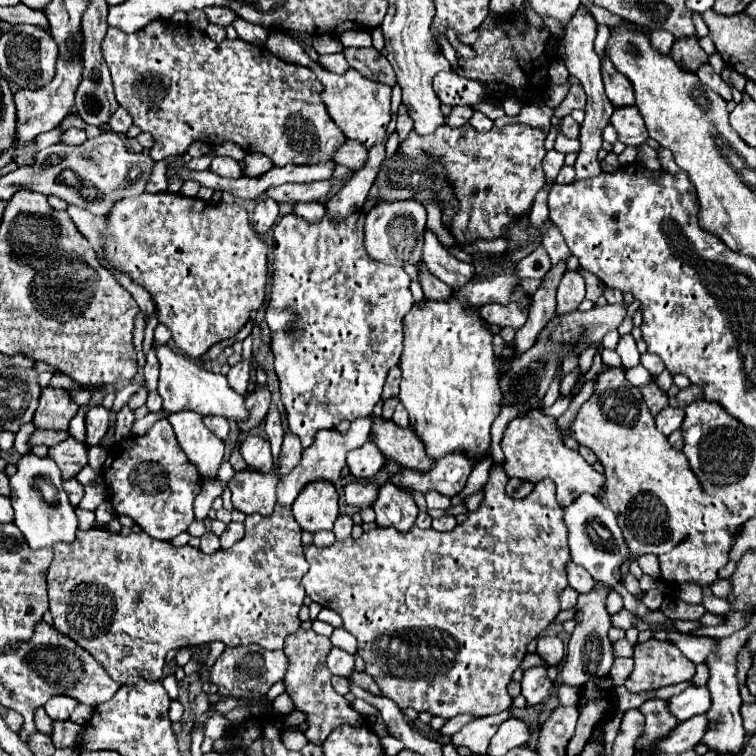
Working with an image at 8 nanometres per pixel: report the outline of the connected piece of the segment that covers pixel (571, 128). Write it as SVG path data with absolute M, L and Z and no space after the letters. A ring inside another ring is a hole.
M564 116L564 124L562 124L562 134L568 138L578 138L580 134L580 126L574 122L572 116Z

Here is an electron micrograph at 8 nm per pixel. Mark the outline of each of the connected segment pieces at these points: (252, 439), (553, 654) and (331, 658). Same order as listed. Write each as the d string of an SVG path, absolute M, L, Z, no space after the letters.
M246 436L244 442L240 444L240 454L246 460L248 468L254 468L264 474L274 470L270 444L268 444L268 440L264 440L260 436Z
M556 636L538 638L538 656L548 664L558 664L564 658L564 646Z
M332 648L326 658L326 666L332 674L340 674L340 676L348 678L350 672L354 670L354 656L340 648Z

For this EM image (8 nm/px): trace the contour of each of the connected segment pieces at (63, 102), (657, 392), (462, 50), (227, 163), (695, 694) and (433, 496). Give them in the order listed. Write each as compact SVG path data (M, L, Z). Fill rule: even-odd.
M58 60L56 64L56 76L50 84L46 84L44 88L38 90L18 90L14 94L14 102L18 108L18 128L16 128L16 144L18 150L14 152L14 162L18 162L18 166L24 164L32 164L34 160L34 138L42 132L48 132L52 128L56 128L56 124L60 124L60 120L64 120L64 116L68 112L72 112L74 108L74 92L80 84L80 76L82 76L82 68L80 68L80 60L76 60L76 64L64 64L64 60Z
M654 382L642 386L640 390L642 390L642 396L644 396L648 408L652 410L652 414L658 414L662 408L668 406L668 394L662 392Z
M448 29L446 35L450 44L461 57L473 58L475 56L475 51L473 48L470 45L462 44L459 40L457 40L456 35L452 29Z
M216 156L212 160L212 166L210 170L218 176L224 176L224 178L240 178L242 176L242 168L236 160L228 158L228 156Z
M690 686L678 696L672 696L666 700L668 712L678 720L684 722L696 714L704 714L710 704L710 692L708 686Z
M428 492L426 494L426 504L428 504L428 508L442 508L442 510L446 510L450 506L450 498L440 494L440 492Z

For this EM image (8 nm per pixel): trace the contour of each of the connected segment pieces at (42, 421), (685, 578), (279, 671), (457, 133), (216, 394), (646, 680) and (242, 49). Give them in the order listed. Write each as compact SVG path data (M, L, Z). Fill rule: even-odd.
M44 388L38 410L34 414L34 426L42 430L68 430L68 422L76 416L78 404L64 388Z
M730 528L720 530L716 536L688 536L680 544L676 544L668 554L660 554L660 578L672 586L680 586L682 582L696 582L698 586L712 586L718 580L718 570L728 564L730 548L734 546L736 536Z
M256 644L226 648L210 668L210 682L218 686L218 694L232 694L240 700L258 700L272 684L284 678L288 668L288 656L282 650L264 650Z
M442 124L428 136L420 136L412 130L398 152L384 158L376 182L368 192L368 200L416 200L440 208L438 194L448 186L458 200L458 212L448 226L454 240L458 244L470 244L478 238L500 238L510 222L530 212L534 196L544 186L544 140L546 132L528 124L494 126L488 132L476 132L470 124L458 128Z
M154 344L160 360L160 382L158 382L158 394L164 400L164 410L166 412L180 412L180 410L194 410L202 416L214 414L214 416L224 416L228 420L236 422L246 422L250 418L250 412L246 408L246 396L238 394L230 384L224 374L210 372L202 368L200 364L192 362L184 354L172 352L166 344Z
M650 638L648 642L638 642L634 646L634 672L626 678L624 686L630 692L646 692L660 686L692 680L694 672L696 672L696 664L692 660L686 660L686 656L676 648L676 644L672 644L670 640Z
M154 20L134 34L108 28L106 38L102 40L102 56L110 68L118 104L130 112L134 126L152 134L154 146L150 148L150 156L156 162L172 154L184 154L196 140L210 146L230 140L246 152L268 156L274 166L326 164L334 160L336 148L346 142L344 132L334 124L320 100L322 84L310 68L288 64L270 50L248 44L240 38L226 38L218 44L190 24Z

